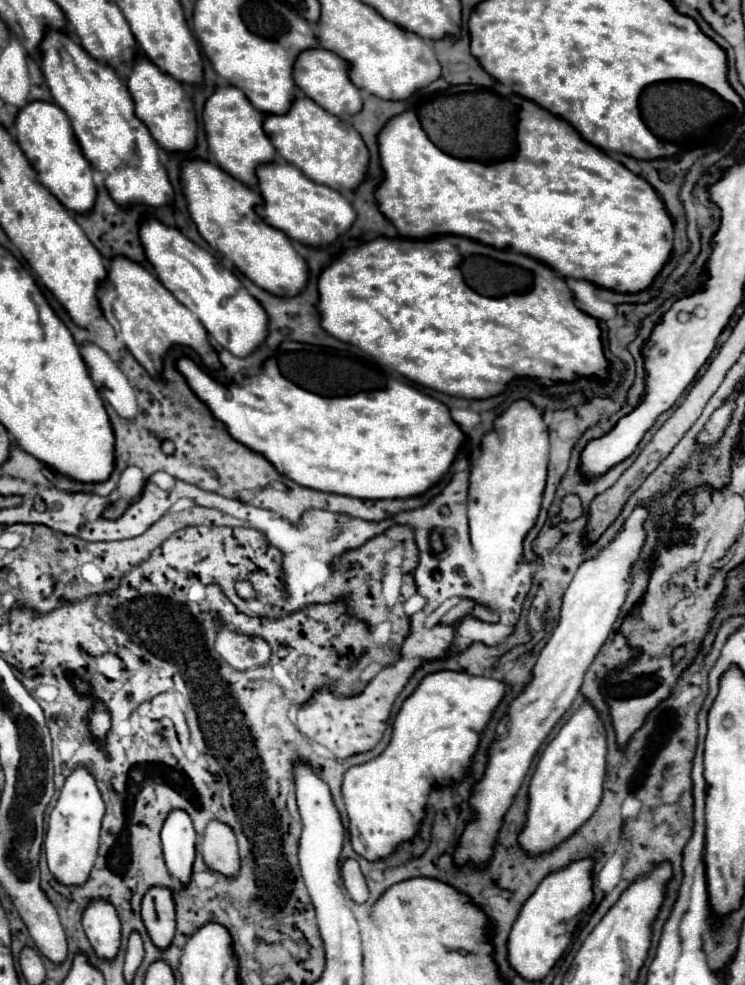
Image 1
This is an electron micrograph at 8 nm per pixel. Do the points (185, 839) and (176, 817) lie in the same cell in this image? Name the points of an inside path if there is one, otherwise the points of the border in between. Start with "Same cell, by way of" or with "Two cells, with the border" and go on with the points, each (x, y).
Same cell, by way of (182, 839)

